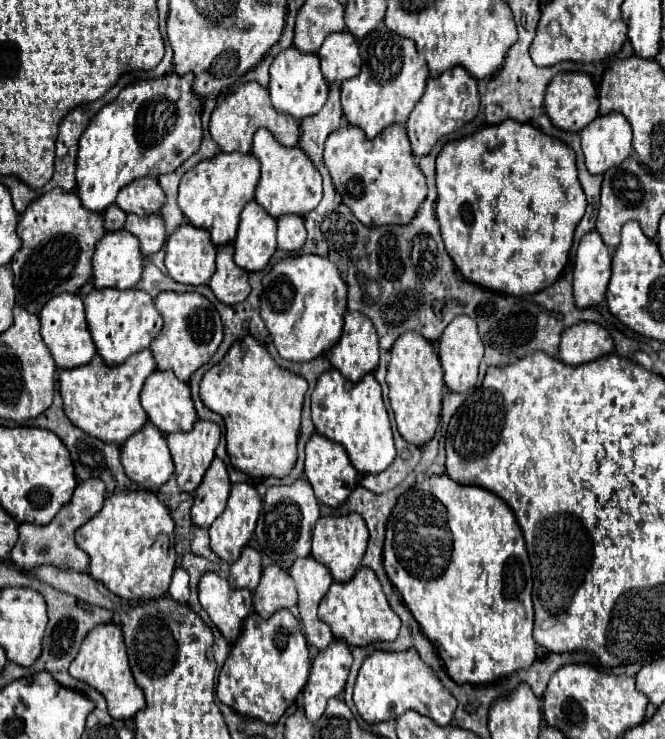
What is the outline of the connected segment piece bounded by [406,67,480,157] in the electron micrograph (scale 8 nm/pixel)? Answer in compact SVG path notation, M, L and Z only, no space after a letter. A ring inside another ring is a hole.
M464 67L446 69L436 79L430 77L422 99L418 101L418 105L414 107L414 111L410 113L408 123L406 123L406 131L408 131L410 143L412 143L412 153L416 157L430 153L430 149L434 147L434 143L440 137L470 123L478 113L478 105L480 105L480 97L478 97L478 89L476 89L476 79L472 75L468 75L468 71L464 71Z

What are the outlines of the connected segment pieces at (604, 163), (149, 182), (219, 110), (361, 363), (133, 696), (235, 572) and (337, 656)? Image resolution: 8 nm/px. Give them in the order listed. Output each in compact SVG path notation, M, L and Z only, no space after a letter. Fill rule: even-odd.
M612 111L598 115L580 131L582 153L592 175L602 175L610 167L620 165L632 151L632 129L624 115Z
M152 177L134 179L118 193L116 205L124 213L136 213L140 217L146 217L160 211L160 207L164 205L164 191Z
M256 81L242 83L234 93L226 95L222 101L218 101L216 109L212 111L210 119L210 135L218 143L220 151L226 153L250 153L252 147L252 135L258 127L266 127L282 145L294 147L298 143L298 121L288 113L278 113L268 97L268 89L264 89Z
M346 313L342 337L328 359L352 383L372 373L378 367L378 335L372 321L360 313Z
M100 623L88 631L88 635L84 637L84 641L80 645L76 659L70 665L70 675L92 685L96 691L100 691L104 695L104 699L108 701L108 711L114 719L130 719L140 709L146 707L144 693L136 687L136 681L132 677L130 665L128 665L122 629L114 623Z
M244 547L240 559L230 569L230 587L232 589L248 589L254 591L262 577L262 557L256 549Z
M334 639L328 649L320 651L312 663L310 679L304 687L304 709L314 723L326 711L330 697L336 697L348 679L352 667L352 651L344 639Z

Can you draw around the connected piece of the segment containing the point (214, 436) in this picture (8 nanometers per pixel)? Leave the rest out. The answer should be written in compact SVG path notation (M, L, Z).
M198 419L192 431L166 435L166 441L174 459L178 489L194 493L214 459L216 445L220 443L220 427L212 421Z

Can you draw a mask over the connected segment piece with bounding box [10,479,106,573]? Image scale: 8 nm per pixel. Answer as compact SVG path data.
M86 479L86 481L78 483L70 503L66 507L62 507L50 523L46 523L46 525L20 523L20 527L18 527L20 537L18 537L18 543L10 551L10 561L16 567L20 567L22 571L28 571L38 565L56 565L56 567L70 567L74 571L84 573L88 555L76 547L74 531L100 511L102 503L104 503L104 495L106 495L106 487L100 479Z

